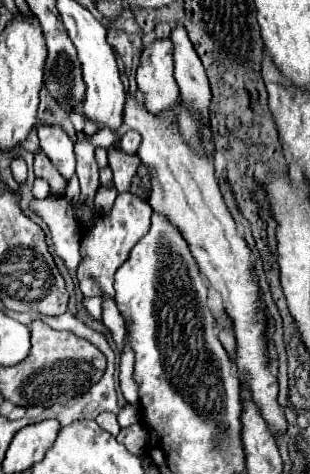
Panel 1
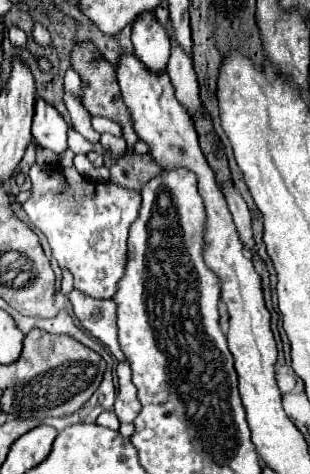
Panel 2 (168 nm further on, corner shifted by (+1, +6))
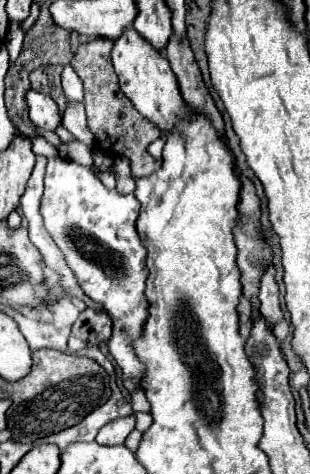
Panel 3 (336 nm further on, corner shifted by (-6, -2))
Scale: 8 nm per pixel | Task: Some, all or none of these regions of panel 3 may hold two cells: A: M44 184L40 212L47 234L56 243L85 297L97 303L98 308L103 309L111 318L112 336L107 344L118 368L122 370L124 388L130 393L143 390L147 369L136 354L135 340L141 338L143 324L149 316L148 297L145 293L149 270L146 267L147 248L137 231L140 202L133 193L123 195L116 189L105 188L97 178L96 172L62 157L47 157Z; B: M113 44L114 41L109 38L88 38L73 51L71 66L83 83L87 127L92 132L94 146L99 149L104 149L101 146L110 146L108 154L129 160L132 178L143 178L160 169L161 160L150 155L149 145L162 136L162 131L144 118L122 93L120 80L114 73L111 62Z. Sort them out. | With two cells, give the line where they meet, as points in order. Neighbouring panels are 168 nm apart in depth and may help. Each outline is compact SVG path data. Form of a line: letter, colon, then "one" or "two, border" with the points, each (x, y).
A: one
B: one

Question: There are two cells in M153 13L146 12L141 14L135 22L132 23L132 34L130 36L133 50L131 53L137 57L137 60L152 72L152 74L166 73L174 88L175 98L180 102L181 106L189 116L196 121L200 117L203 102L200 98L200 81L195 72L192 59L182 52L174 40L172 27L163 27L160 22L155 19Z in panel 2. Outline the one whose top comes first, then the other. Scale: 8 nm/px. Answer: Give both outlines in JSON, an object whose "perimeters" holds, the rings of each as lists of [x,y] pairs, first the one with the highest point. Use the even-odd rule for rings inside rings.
{"perimeters":[[[[146,12],[132,23],[131,53],[152,74],[166,73],[171,57],[171,37],[168,29],[155,18],[153,13]]],[[[168,26],[169,37],[171,37],[171,57],[167,64],[166,74],[174,88],[175,98],[189,116],[196,121],[200,117],[203,102],[200,98],[200,81],[195,72],[192,59],[182,52],[174,40],[172,27]]]]}

